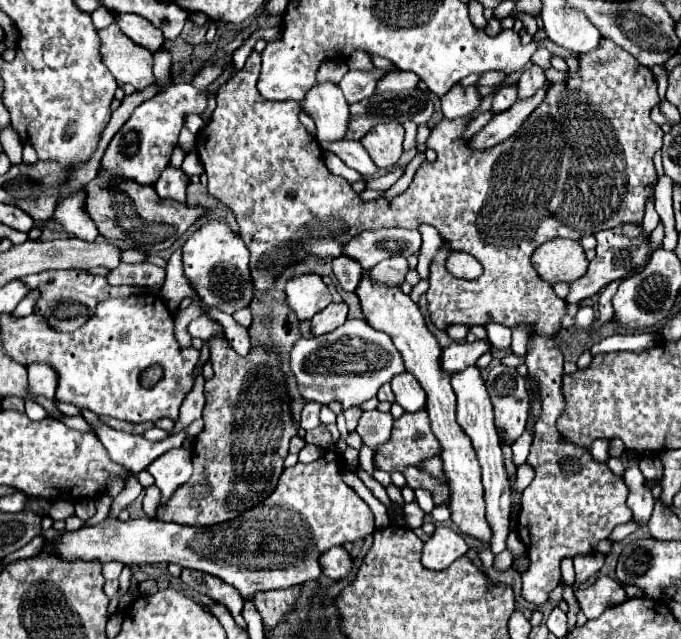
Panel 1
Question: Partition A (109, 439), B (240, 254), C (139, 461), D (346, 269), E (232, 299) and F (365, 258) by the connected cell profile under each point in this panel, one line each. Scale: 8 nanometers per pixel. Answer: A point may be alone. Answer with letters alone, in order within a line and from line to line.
A C
B E
D
F

